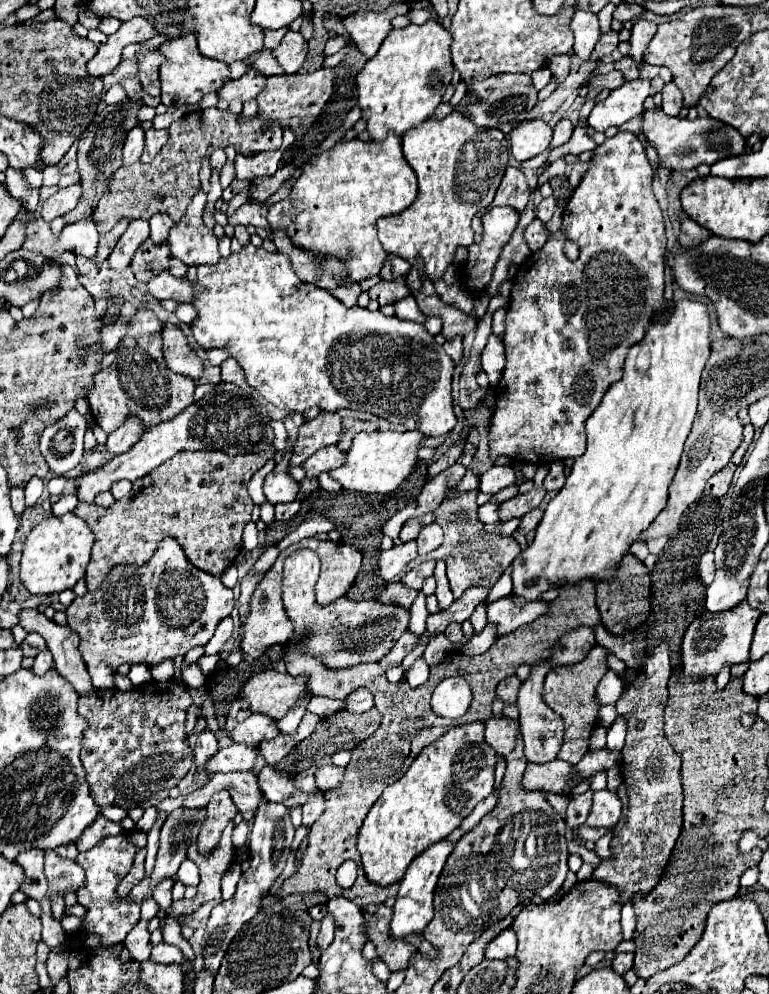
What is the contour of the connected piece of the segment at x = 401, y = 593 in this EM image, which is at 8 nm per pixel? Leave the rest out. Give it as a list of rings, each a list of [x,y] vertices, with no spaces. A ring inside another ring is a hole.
[[[393,582],[393,584],[387,584],[387,588],[381,592],[379,600],[381,602],[393,602],[393,604],[409,608],[415,602],[417,596],[419,596],[419,590],[405,588],[405,584],[401,584],[401,582]]]

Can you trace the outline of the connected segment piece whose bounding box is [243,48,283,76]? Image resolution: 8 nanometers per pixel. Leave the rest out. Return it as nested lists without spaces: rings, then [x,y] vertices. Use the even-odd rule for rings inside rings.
[[[261,48],[259,52],[247,56],[243,62],[245,62],[249,68],[253,68],[253,70],[263,72],[265,76],[271,76],[271,74],[283,74],[283,70],[277,66],[275,58],[271,56],[271,50],[267,50],[267,48]]]

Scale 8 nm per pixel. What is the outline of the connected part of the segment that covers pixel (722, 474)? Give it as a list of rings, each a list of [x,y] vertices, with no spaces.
[[[741,410],[741,412],[739,412],[739,418],[741,418],[741,422],[745,422],[745,430],[743,430],[745,438],[743,438],[741,446],[737,448],[737,452],[733,454],[733,458],[729,460],[729,464],[727,464],[723,470],[715,472],[715,476],[713,476],[713,478],[707,482],[707,486],[705,486],[705,492],[703,492],[705,496],[721,498],[721,496],[725,496],[725,494],[727,494],[727,490],[729,490],[729,484],[731,484],[731,478],[733,478],[733,472],[735,472],[735,468],[739,466],[739,462],[741,462],[743,454],[747,452],[747,448],[749,448],[749,444],[751,444],[751,440],[753,440],[753,424],[749,422],[747,410]]]

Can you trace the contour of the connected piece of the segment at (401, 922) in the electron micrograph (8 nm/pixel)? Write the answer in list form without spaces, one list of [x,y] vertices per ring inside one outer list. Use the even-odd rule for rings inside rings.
[[[445,840],[437,842],[409,864],[409,868],[401,880],[401,886],[399,886],[397,902],[393,906],[389,936],[407,938],[411,934],[421,934],[423,928],[431,922],[431,918],[433,918],[433,892],[437,886],[437,878],[445,866],[445,860],[451,854],[451,848],[453,848],[453,842],[445,842]]]

